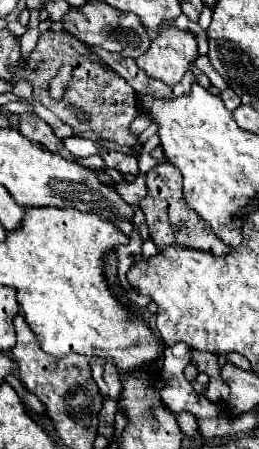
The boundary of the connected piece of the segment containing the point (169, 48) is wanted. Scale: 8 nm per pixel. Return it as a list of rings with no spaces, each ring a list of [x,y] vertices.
[[[167,28],[151,42],[147,54],[137,58],[137,66],[149,78],[177,84],[197,56],[197,42],[191,32]]]

